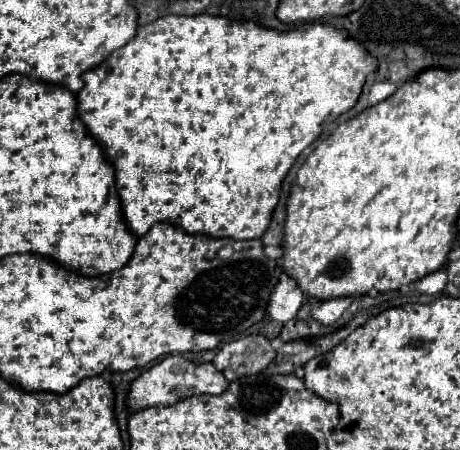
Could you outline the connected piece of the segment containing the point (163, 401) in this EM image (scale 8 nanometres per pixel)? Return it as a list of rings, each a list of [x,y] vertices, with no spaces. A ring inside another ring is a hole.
[[[171,355],[163,359],[161,363],[153,365],[149,371],[141,373],[129,387],[127,395],[127,409],[129,413],[135,413],[137,409],[147,409],[155,405],[175,405],[183,399],[195,397],[195,395],[221,395],[229,387],[229,381],[221,371],[213,367],[213,363],[201,363],[195,365],[179,355]]]

